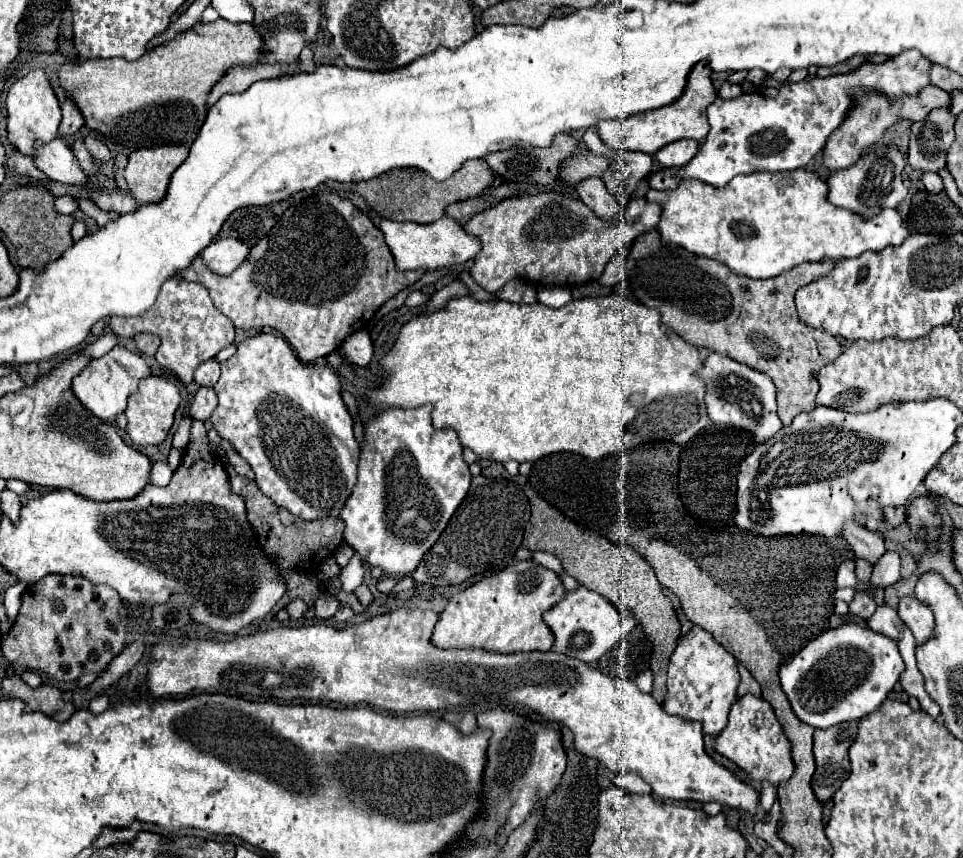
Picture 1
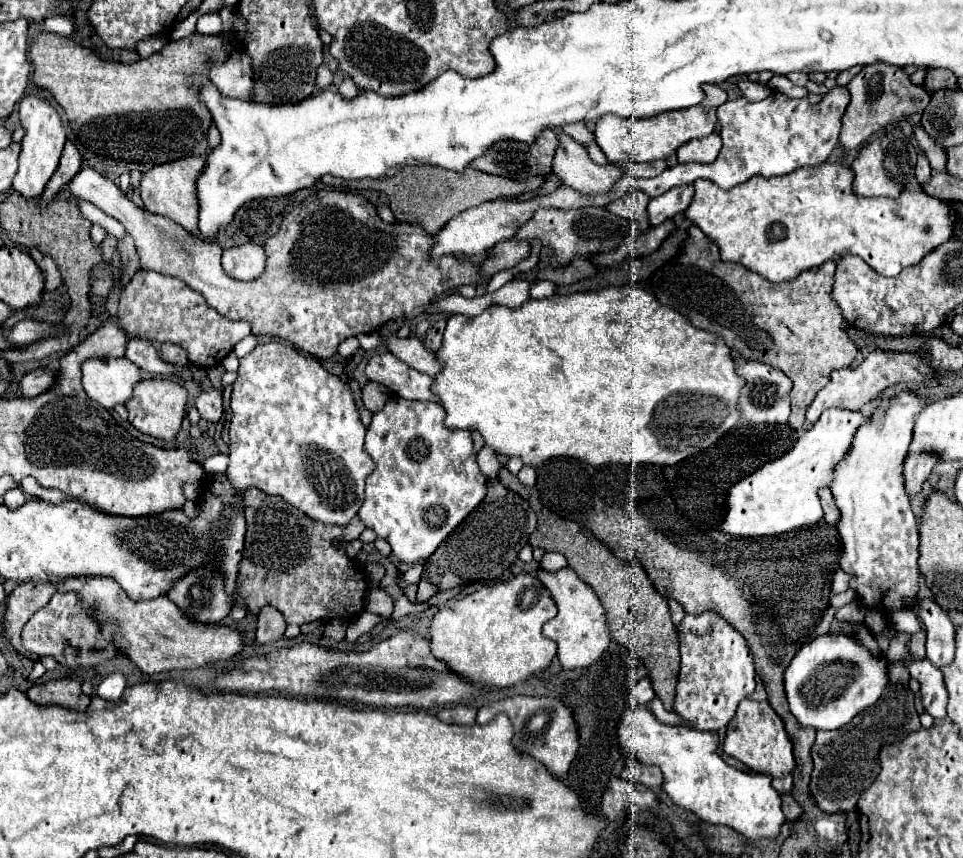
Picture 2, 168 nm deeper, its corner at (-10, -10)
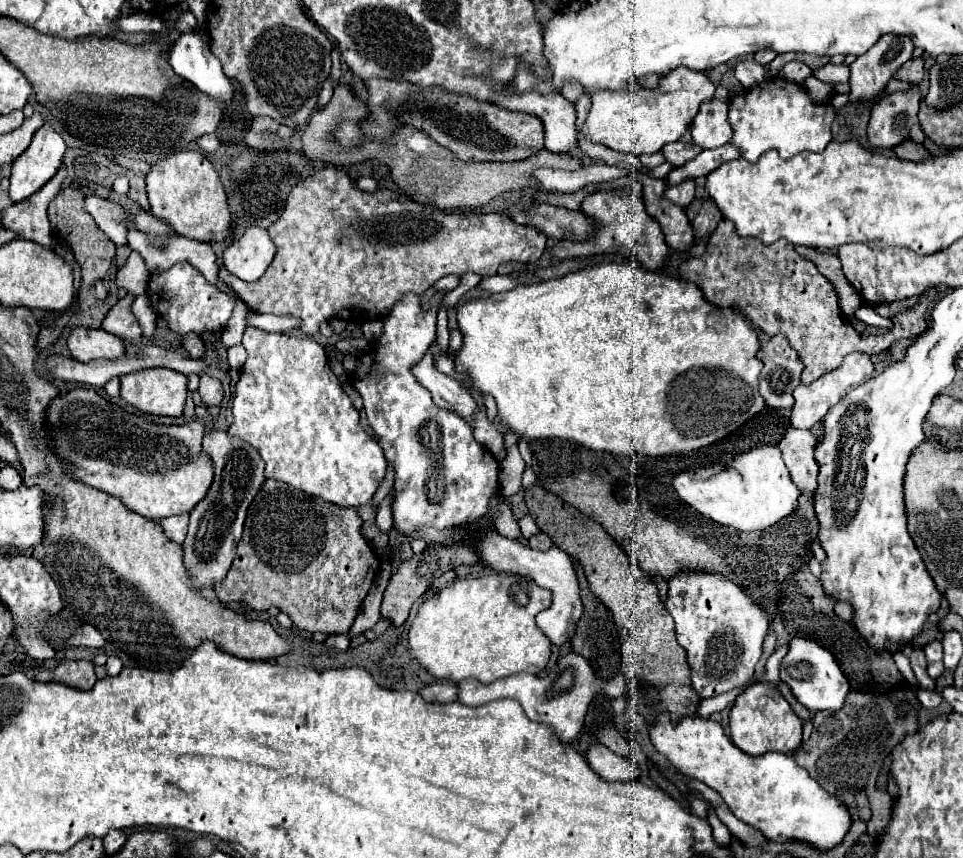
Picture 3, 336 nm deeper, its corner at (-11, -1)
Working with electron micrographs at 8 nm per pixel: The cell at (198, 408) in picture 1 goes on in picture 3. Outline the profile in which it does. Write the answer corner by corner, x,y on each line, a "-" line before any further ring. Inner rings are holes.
200,375
200,397
206,405
220,405
222,397
224,397
224,389
222,383
216,377
210,375

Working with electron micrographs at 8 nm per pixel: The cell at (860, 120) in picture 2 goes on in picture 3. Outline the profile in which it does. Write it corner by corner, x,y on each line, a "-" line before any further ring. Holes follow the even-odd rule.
882,35
874,47
850,65
850,97
852,103
876,97
884,91
892,73
908,59
912,59
914,45
910,37

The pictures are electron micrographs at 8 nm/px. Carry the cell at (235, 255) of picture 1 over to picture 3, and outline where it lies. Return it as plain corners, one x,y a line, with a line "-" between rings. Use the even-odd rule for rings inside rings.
250,227
224,251
224,267
244,281
254,281
266,273
274,253
276,245
268,231
262,227

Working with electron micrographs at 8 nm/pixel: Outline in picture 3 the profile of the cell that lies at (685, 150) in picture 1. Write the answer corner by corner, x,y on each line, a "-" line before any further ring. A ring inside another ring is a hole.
710,99
700,105
698,117
692,121
692,143
702,149
714,149
730,141
732,129
728,123
730,99

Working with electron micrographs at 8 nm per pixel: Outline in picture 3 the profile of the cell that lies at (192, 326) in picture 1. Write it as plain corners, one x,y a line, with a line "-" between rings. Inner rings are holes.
182,261
170,267
168,271
150,277
148,283
148,297
156,313
164,315
168,319
168,327
180,335
186,333
198,333
202,335
204,331
218,331
226,327
228,317
232,315
234,309
234,299
228,297
226,293
218,291
214,285
210,285
194,265

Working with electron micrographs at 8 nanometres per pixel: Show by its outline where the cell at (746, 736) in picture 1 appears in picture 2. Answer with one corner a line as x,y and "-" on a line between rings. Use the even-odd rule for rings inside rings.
745,698
739,704
735,718
727,726
723,752
727,756
733,756
735,760
743,762
749,770
753,770
757,774
783,778
795,770
793,744
791,744
791,740
783,728
781,718
775,714
775,710
769,706
767,700
755,702
755,700

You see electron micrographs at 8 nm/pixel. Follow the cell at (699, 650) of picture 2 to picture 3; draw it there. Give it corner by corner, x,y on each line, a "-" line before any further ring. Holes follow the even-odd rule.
680,571
668,579
664,607
674,617
678,643
688,653
692,687
702,699
742,687
752,679
772,615
766,613
746,589
722,573

